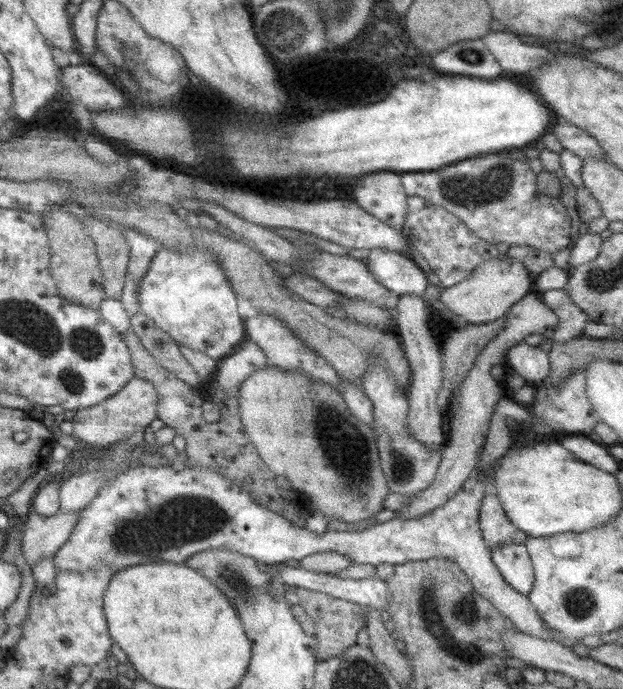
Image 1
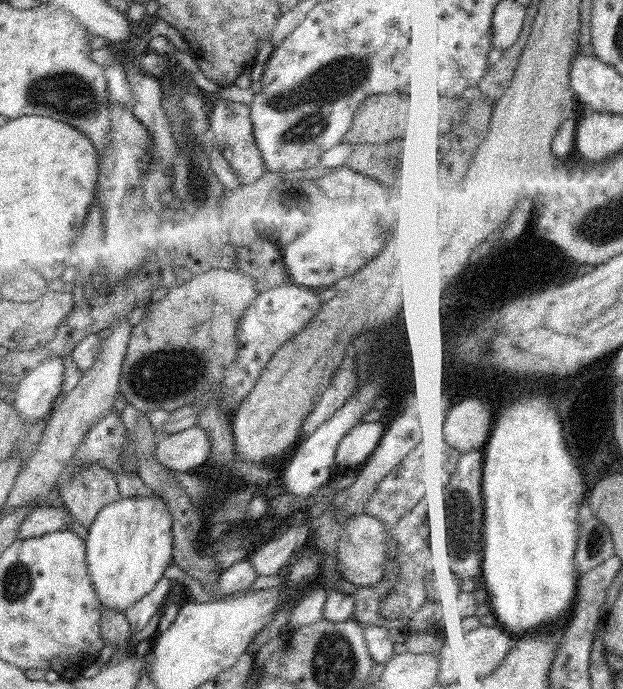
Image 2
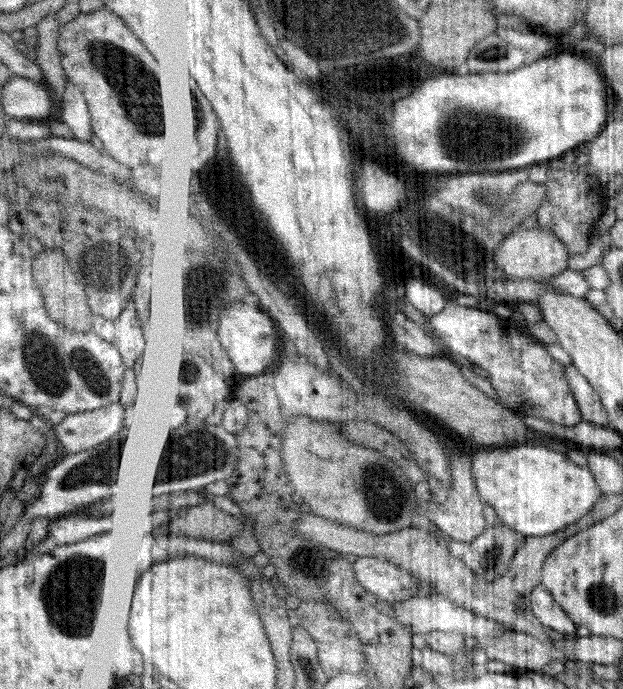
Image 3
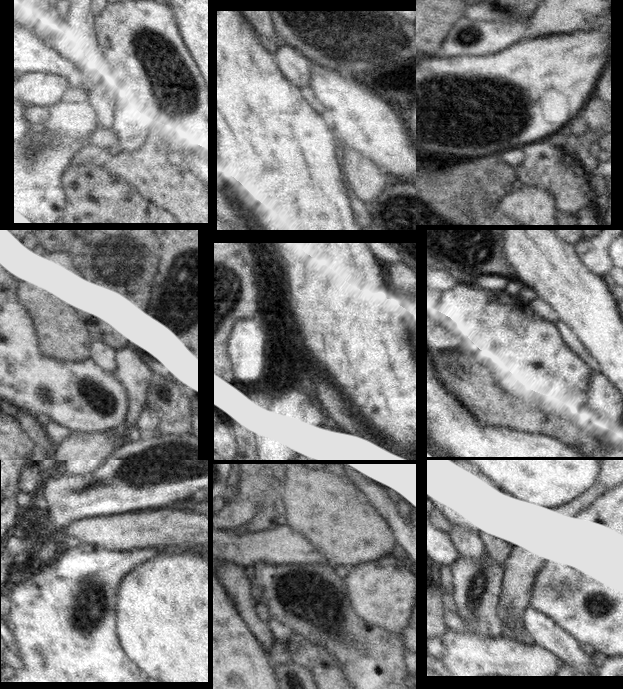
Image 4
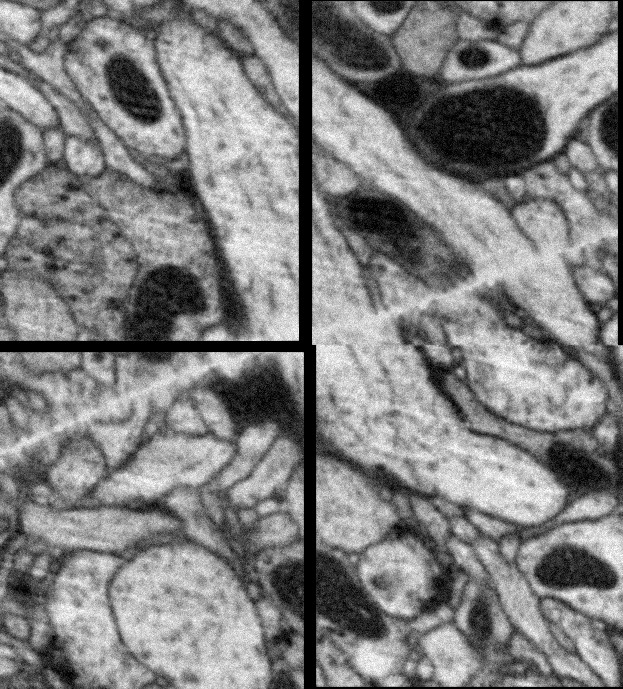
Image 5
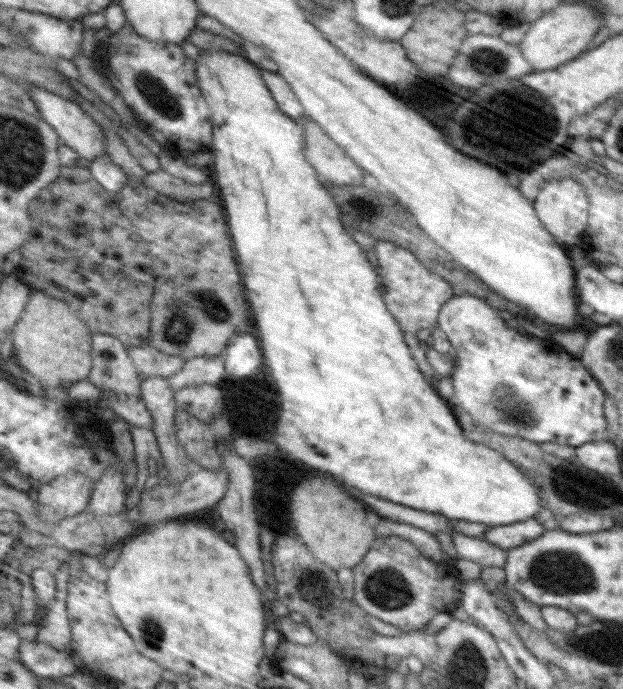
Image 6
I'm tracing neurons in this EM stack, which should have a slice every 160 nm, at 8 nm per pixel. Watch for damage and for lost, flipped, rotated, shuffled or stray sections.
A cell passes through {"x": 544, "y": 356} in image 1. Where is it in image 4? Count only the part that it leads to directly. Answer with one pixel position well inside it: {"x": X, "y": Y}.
{"x": 602, "y": 395}

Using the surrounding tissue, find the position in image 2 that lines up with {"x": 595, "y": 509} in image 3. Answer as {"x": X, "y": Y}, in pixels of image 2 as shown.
{"x": 106, "y": 589}

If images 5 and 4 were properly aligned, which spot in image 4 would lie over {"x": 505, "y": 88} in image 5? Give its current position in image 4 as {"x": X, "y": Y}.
{"x": 503, "y": 68}

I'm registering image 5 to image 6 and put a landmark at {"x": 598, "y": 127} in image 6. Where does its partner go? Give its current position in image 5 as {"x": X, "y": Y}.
{"x": 585, "y": 131}

